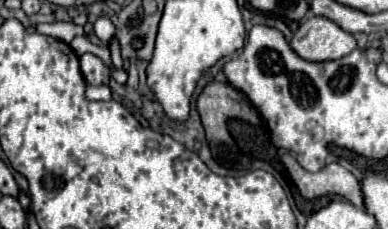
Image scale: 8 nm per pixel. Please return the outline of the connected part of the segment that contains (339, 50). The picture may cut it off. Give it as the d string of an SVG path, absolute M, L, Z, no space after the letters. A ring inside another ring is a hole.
M312 16L298 26L290 48L308 62L326 62L350 54L356 48L356 40L328 18Z

